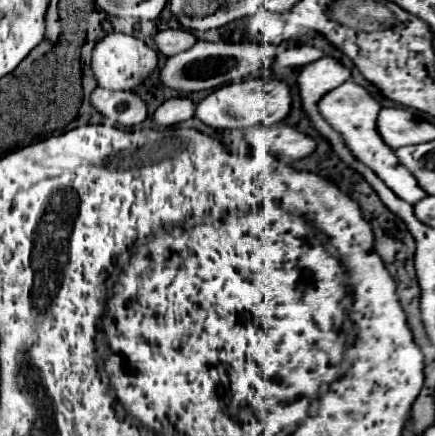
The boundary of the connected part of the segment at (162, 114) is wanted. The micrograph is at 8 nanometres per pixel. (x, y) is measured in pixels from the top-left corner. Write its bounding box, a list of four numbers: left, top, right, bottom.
[153,97,195,127]

